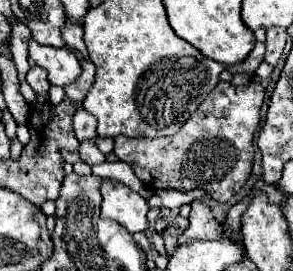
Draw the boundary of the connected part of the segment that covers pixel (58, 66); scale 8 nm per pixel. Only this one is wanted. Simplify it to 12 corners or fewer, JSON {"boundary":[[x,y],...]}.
{"boundary":[[30,42],[30,58],[52,86],[68,86],[82,66],[68,50]]}

